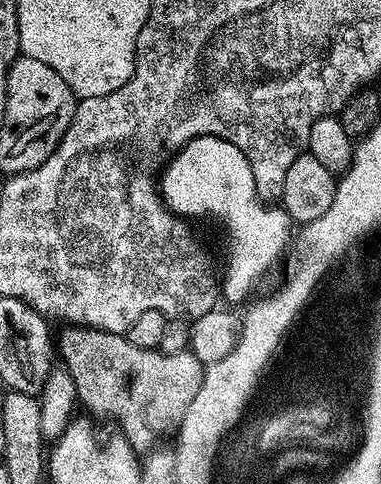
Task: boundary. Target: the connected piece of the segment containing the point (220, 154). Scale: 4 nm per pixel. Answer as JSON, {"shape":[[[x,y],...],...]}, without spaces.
{"shape":[[[199,136],[180,149],[168,162],[160,180],[160,188],[165,203],[175,215],[181,218],[192,216],[213,216],[220,224],[228,227],[228,236],[232,239],[232,253],[228,256],[228,273],[222,276],[222,296],[227,300],[242,300],[253,286],[258,276],[284,252],[288,244],[290,221],[283,207],[267,206],[256,191],[254,174],[248,160],[234,146],[217,136]]]}

